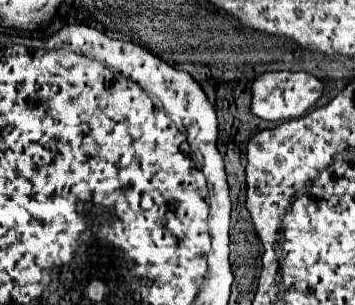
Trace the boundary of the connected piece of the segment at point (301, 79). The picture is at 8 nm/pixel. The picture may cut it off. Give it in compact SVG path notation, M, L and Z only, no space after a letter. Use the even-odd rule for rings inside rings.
M266 72L252 84L252 114L270 122L298 118L318 102L322 92L324 82L308 72Z

